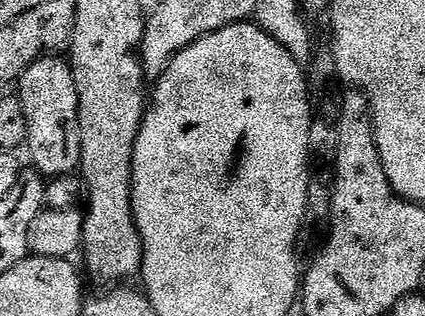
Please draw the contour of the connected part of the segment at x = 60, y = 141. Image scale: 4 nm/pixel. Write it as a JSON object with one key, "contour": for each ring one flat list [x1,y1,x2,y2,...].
{"contour":[[47,55,41,57,16,82,16,95,22,100,24,115,28,115,28,139,25,148,30,149,33,168,43,177,49,179,77,174,82,164,82,136,80,135,80,95,76,91,76,79,72,75,69,60,62,55]]}

